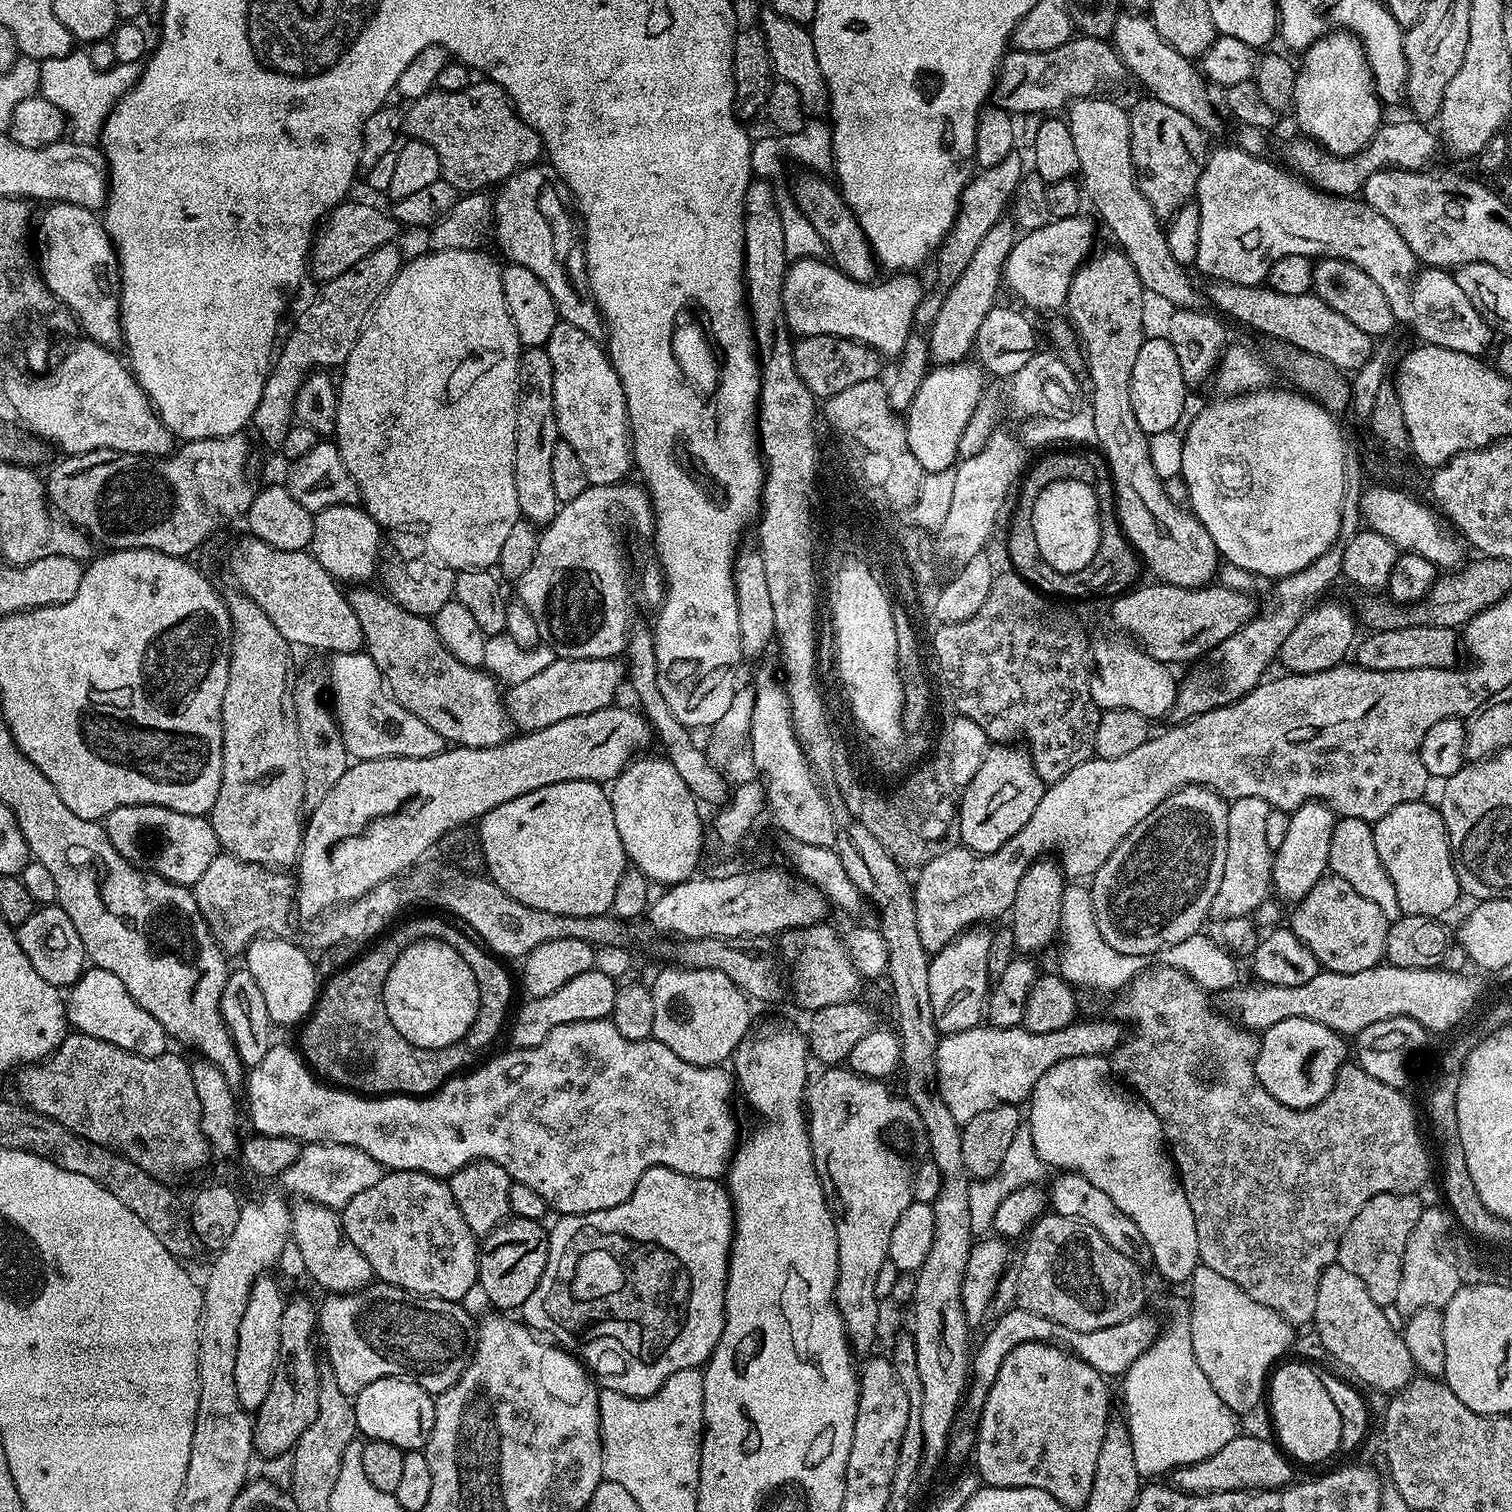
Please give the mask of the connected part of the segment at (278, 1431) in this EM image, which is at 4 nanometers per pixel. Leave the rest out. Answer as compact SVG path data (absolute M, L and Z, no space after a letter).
M296 1296L287 1301L282 1310L282 1330L278 1342L278 1362L274 1366L274 1378L266 1393L266 1402L256 1409L252 1422L252 1443L261 1456L274 1456L287 1453L296 1447L298 1438L306 1434L310 1422L318 1418L318 1386L320 1385L321 1361L316 1360L316 1344L312 1339L318 1336L318 1308L304 1296Z

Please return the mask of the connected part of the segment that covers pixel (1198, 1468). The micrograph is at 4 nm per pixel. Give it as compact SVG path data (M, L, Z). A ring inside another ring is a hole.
M1237 1434L1233 1440L1226 1442L1226 1446L1222 1446L1222 1450L1218 1450L1218 1454L1210 1454L1210 1458L1202 1462L1187 1464L1172 1472L1171 1487L1178 1489L1179 1492L1201 1494L1283 1488L1293 1483L1294 1476L1291 1468L1293 1465L1289 1457L1271 1439L1269 1440L1263 1440L1260 1436Z

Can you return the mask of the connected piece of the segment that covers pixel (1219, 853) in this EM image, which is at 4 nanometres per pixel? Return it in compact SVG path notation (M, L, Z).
M1187 784L1177 792L1169 794L1153 812L1146 814L1146 818L1142 818L1142 822L1138 822L1138 826L1134 826L1134 830L1130 830L1130 834L1126 834L1126 838L1122 838L1122 842L1118 842L1114 854L1110 854L1110 858L1106 858L1106 862L1102 862L1102 866L1090 877L1092 905L1094 906L1094 918L1098 922L1098 930L1102 934L1102 938L1106 938L1106 942L1110 946L1114 946L1114 950L1118 950L1118 954L1151 958L1155 952L1160 954L1178 942L1186 942L1186 938L1197 935L1203 929L1200 927L1203 926L1204 919L1212 912L1214 894L1218 894L1218 886L1222 882L1222 870L1226 866L1228 805L1229 801L1214 790L1203 788L1200 784Z

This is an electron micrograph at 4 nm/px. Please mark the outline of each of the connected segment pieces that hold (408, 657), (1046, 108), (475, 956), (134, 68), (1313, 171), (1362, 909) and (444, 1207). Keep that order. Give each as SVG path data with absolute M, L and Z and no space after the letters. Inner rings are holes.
M352 586L347 589L346 595L354 614L358 614L358 626L362 626L364 635L364 648L368 656L374 658L374 666L378 666L384 675L384 681L394 698L398 698L398 702L402 702L410 714L418 714L426 726L438 730L438 734L442 734L449 745L489 748L509 739L513 735L514 725L508 718L502 688L496 677L489 675L483 667L471 668L466 666L466 662L458 662L458 658L454 658L454 654L442 646L442 638L438 638L436 627L429 617L410 614L410 610L396 603L391 596L380 592L374 592L370 586Z
M1076 34L1072 39L1062 42L1062 46L1054 46L1054 50L1005 52L1003 60L1000 61L1000 69L996 71L994 104L995 107L1005 108L1007 112L1013 114L1019 114L1019 112L1056 114L1075 98L1093 95L1097 91L1096 84L1120 84L1124 79L1129 79L1129 76L1128 67L1124 65L1115 47L1105 37Z
M424 916L421 920L408 920L400 925L397 923L391 931L381 935L371 947L364 950L369 952L362 953L341 972L334 973L325 984L323 981L316 997L316 1005L299 1029L300 1044L298 1043L304 1063L321 1081L373 1098L397 1094L427 1096L453 1076L471 1069L485 1055L484 1048L495 1042L496 1035L503 1028L505 1031L513 1007L511 974L483 944L473 939L463 927L448 920L443 920L440 916ZM419 940L441 940L446 942L446 946L454 946L454 950L462 954L466 966L474 970L474 982L478 982L478 1014L459 1044L452 1044L449 1048L415 1048L409 1040L402 1038L402 1034L398 1034L398 1030L394 1030L386 1014L384 983L390 974L390 966L398 962L398 954L402 950Z
M73 50L40 64L38 92L64 112L67 127L77 141L95 145L100 131L104 129L104 120L109 111L116 107L116 101L122 99L134 87L141 71L140 64L118 63L113 68L98 70L98 66L90 62L87 51Z
M1415 118L1407 119L1396 120L1393 124L1381 123L1372 141L1361 152L1355 152L1353 156L1335 156L1332 152L1325 150L1321 144L1309 140L1303 134L1297 135L1297 140L1292 140L1285 146L1284 156L1293 164L1291 165L1293 169L1301 168L1296 170L1314 181L1321 189L1331 192L1333 196L1352 198L1363 193L1364 183L1366 178L1370 178L1370 174L1380 172L1383 168L1424 170L1431 165L1428 163L1436 156L1437 133L1433 129L1432 133L1427 123Z
M1325 874L1293 908L1296 909L1293 910L1290 921L1292 932L1310 950L1310 954L1314 954L1323 971L1358 974L1358 970L1370 970L1385 959L1384 951L1390 922L1386 914L1378 910L1377 904L1370 902L1370 898L1362 898L1362 894L1358 894L1358 890L1354 890L1354 886L1346 882L1346 878Z
M385 1171L384 1176L378 1182L374 1182L374 1186L362 1190L362 1194L357 1194L355 1198L350 1198L350 1202L342 1210L342 1219L350 1242L354 1242L362 1258L370 1262L373 1277L381 1284L389 1284L402 1289L407 1294L415 1294L417 1297L437 1296L443 1300L460 1302L463 1301L465 1294L478 1283L478 1237L472 1233L470 1226L466 1226L466 1218L462 1218L462 1210L458 1210L458 1202L454 1202L454 1194L439 1176L432 1176L429 1172Z

